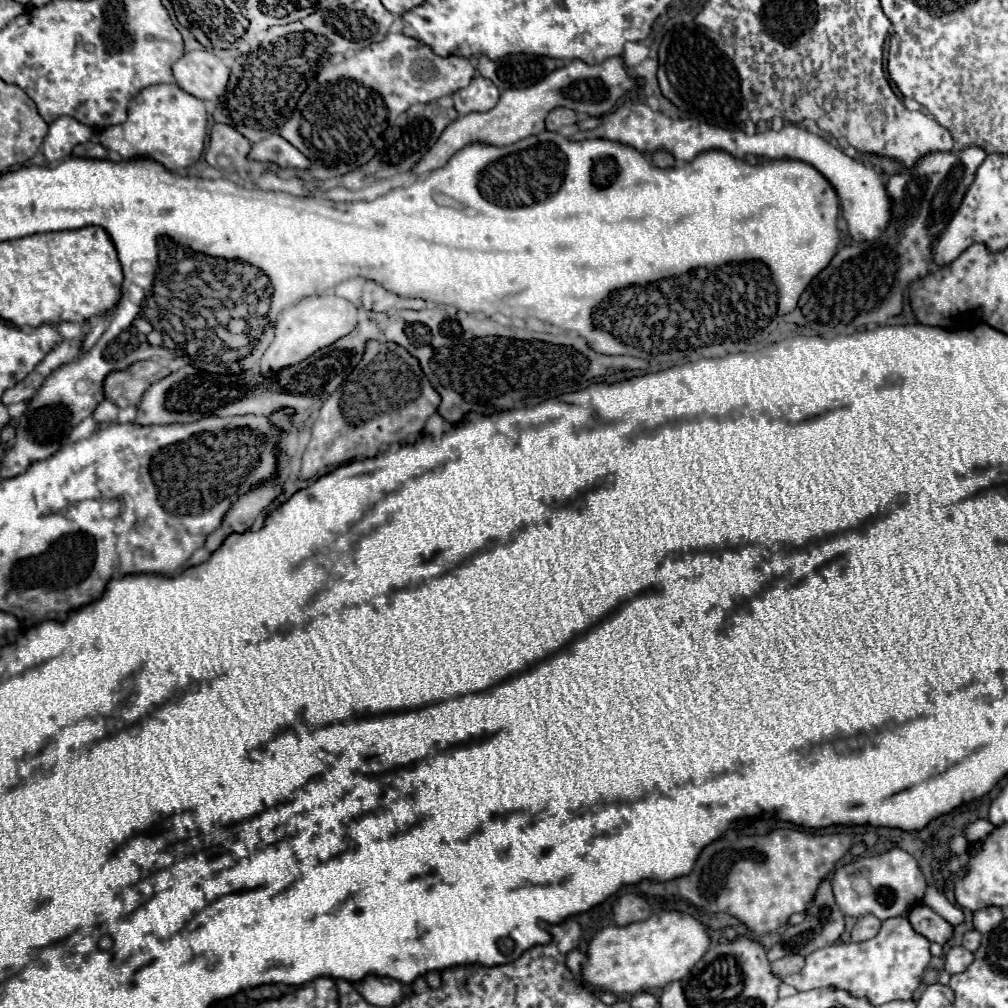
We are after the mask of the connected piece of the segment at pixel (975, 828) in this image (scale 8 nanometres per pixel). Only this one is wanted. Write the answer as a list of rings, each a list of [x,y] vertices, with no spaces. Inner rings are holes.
[[[978,819],[972,825],[968,825],[968,829],[966,829],[964,835],[966,835],[968,841],[982,841],[982,839],[986,839],[988,833],[992,833],[992,829],[994,829],[994,825],[990,821]]]

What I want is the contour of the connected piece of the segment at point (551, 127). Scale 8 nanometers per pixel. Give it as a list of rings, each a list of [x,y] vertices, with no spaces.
[[[558,107],[546,117],[546,129],[548,131],[558,131],[562,125],[574,125],[578,121],[578,115],[572,109]]]

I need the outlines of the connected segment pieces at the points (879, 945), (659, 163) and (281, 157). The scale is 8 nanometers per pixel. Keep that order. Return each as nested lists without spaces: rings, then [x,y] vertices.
[[[904,917],[886,919],[886,921],[882,921],[878,935],[864,943],[852,943],[852,941],[836,943],[836,945],[828,945],[828,947],[822,947],[822,949],[810,953],[806,957],[802,971],[796,975],[790,975],[792,981],[788,985],[792,985],[796,991],[810,991],[810,989],[820,989],[820,987],[842,989],[842,991],[848,991],[852,997],[866,997],[870,1001],[870,1005],[878,1007],[878,1005],[884,1005],[884,1003],[890,1003],[896,999],[902,999],[902,1001],[912,999],[914,991],[920,987],[922,971],[928,967],[930,959],[932,959],[930,941],[924,935],[916,933],[908,919],[904,919]]]
[[[666,151],[652,153],[652,165],[656,165],[656,167],[672,167],[674,163],[676,163],[674,157],[670,153],[666,153]]]
[[[272,133],[270,137],[254,143],[248,153],[248,159],[270,161],[270,163],[276,163],[280,167],[290,167],[290,169],[308,169],[310,167],[310,159],[304,157],[294,145],[290,145],[278,133]]]

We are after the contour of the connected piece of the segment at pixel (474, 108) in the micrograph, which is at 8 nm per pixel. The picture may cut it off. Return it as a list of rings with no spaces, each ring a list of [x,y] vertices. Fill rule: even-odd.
[[[474,77],[472,83],[460,91],[456,91],[454,97],[454,107],[460,115],[468,113],[480,113],[480,111],[490,111],[498,103],[498,89],[490,79],[484,77]]]

